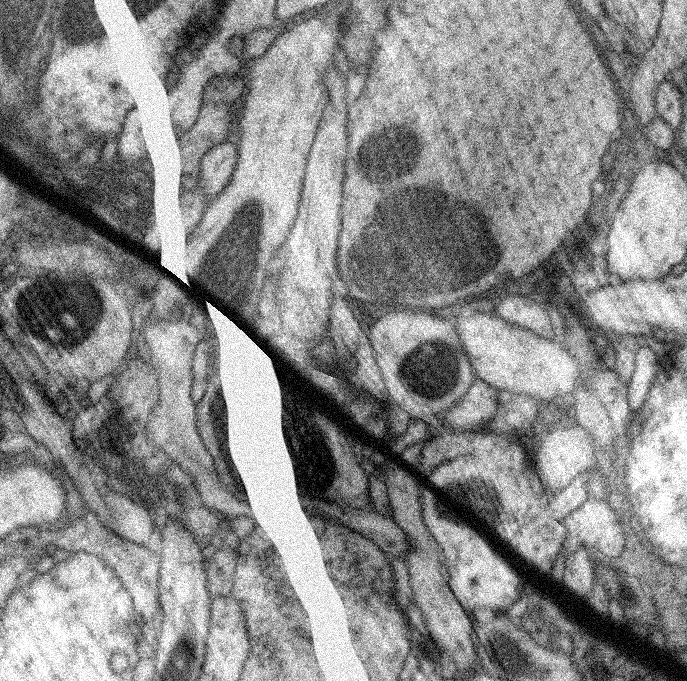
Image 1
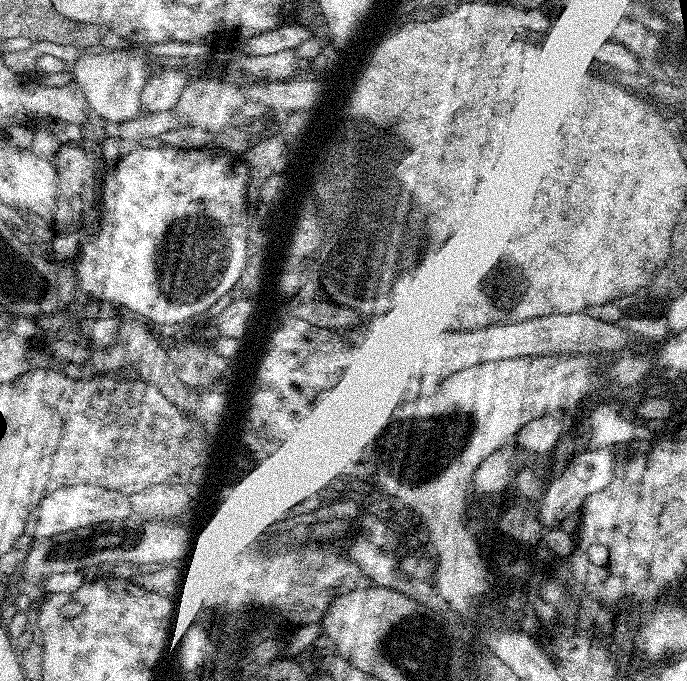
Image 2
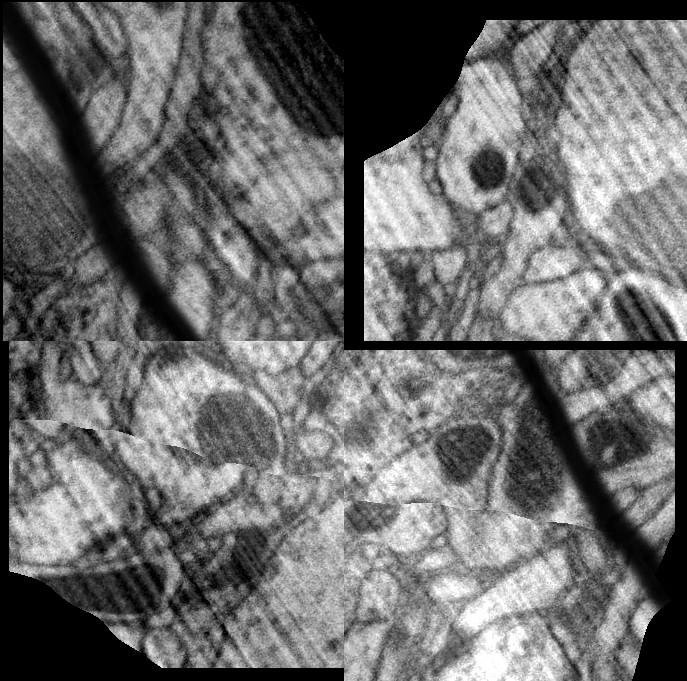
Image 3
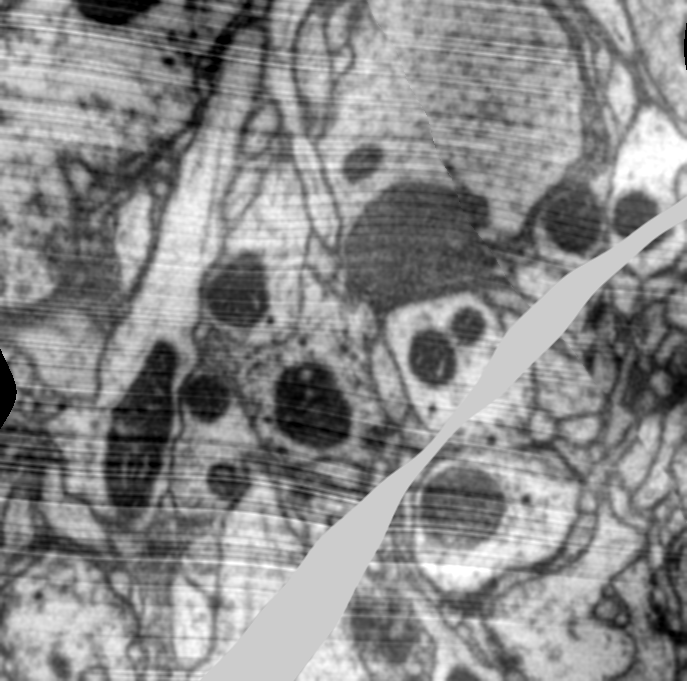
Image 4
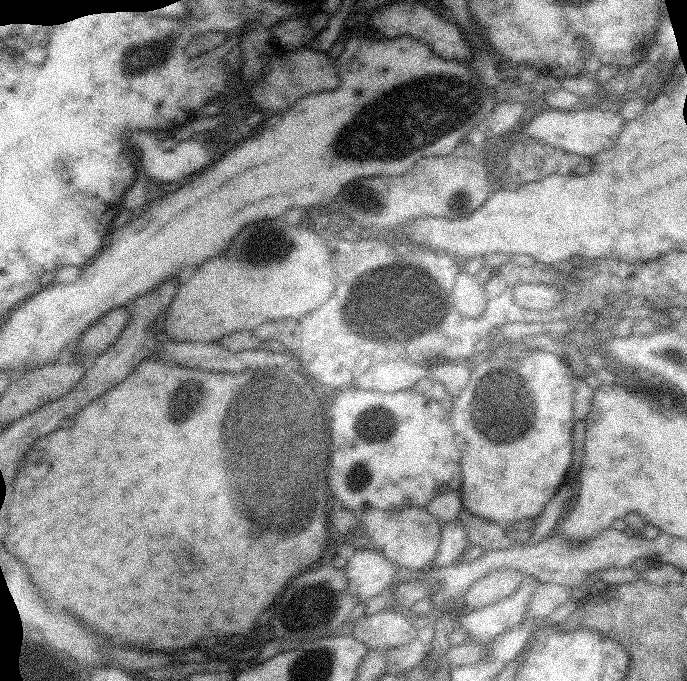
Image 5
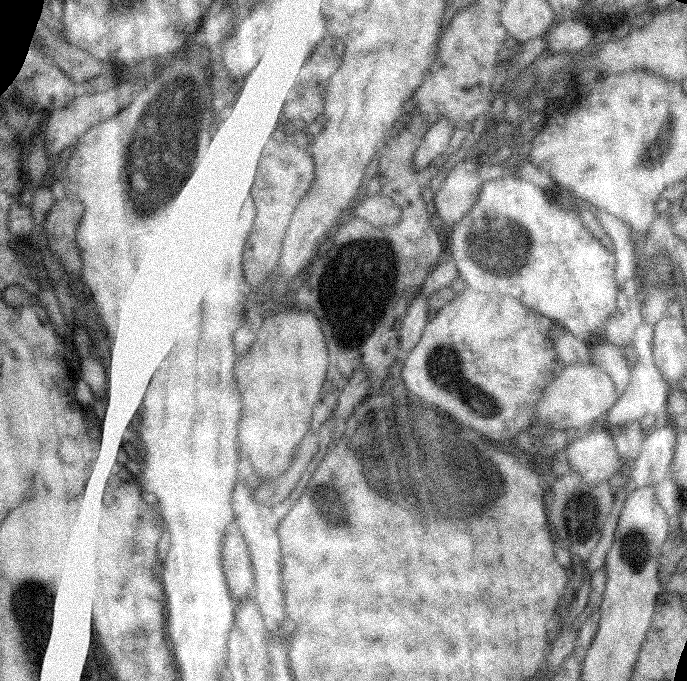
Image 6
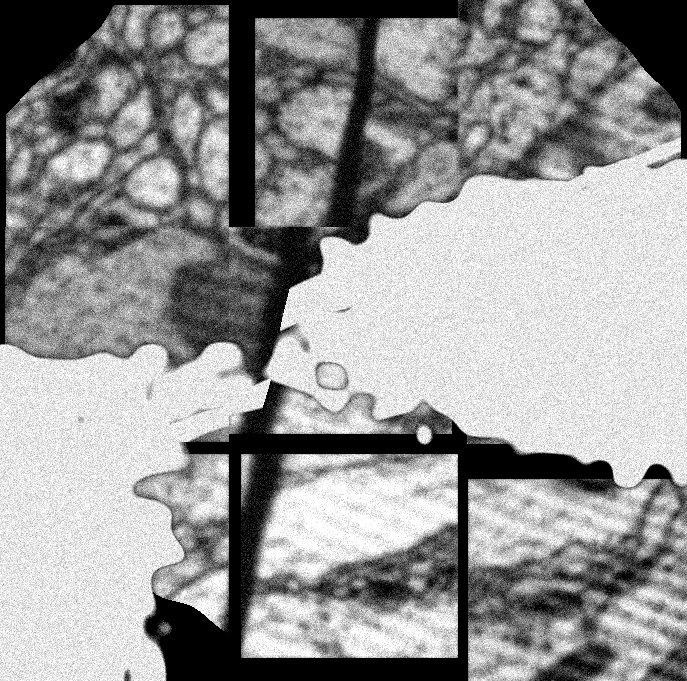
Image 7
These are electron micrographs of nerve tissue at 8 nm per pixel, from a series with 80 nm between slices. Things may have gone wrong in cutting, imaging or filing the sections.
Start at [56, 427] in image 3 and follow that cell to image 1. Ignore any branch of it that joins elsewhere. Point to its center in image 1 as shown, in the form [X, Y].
[592, 523]

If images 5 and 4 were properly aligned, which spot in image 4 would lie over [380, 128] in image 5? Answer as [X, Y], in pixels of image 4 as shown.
[138, 427]

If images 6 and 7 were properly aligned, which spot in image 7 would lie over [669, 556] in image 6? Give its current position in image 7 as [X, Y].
[29, 155]

